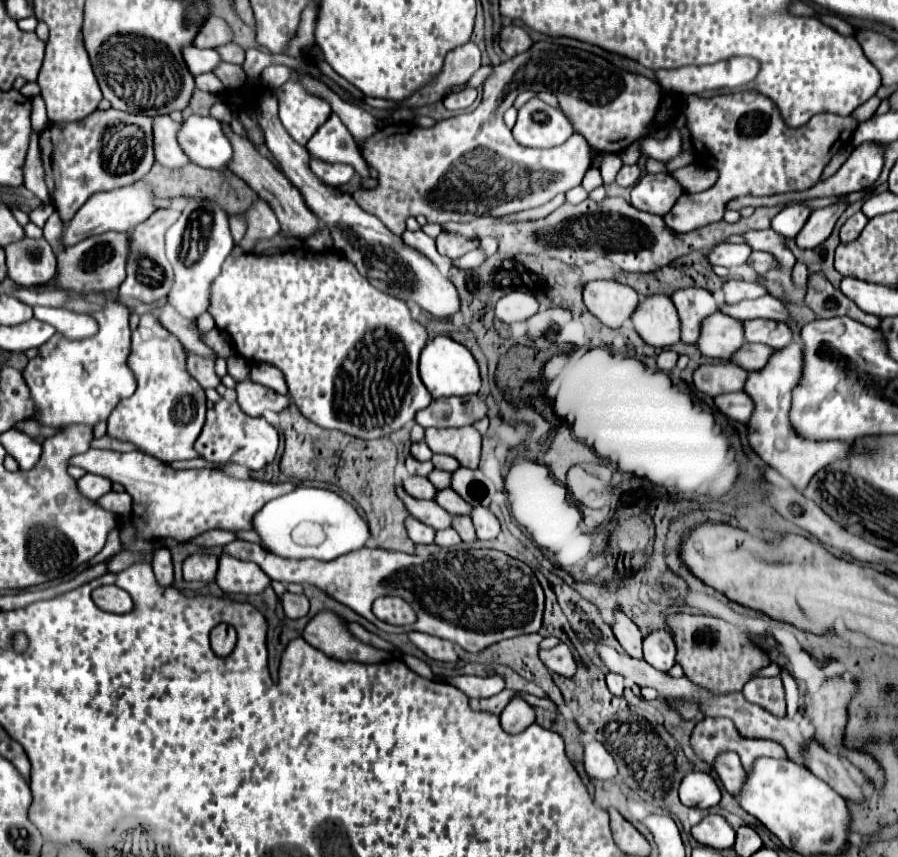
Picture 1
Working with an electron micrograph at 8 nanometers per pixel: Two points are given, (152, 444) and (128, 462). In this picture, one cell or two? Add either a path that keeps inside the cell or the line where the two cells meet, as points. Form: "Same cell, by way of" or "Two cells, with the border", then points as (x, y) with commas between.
Two cells, with the border (135, 450), (141, 451), (142, 453), (147, 453), (152, 457), (156, 457), (157, 460), (162, 461), (162, 463), (169, 464)

